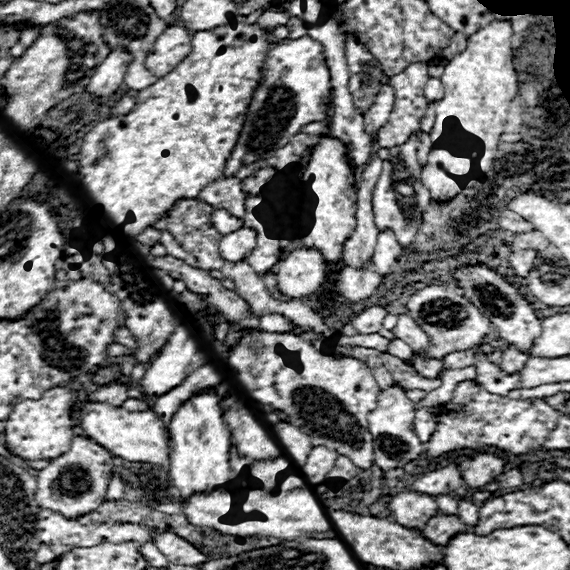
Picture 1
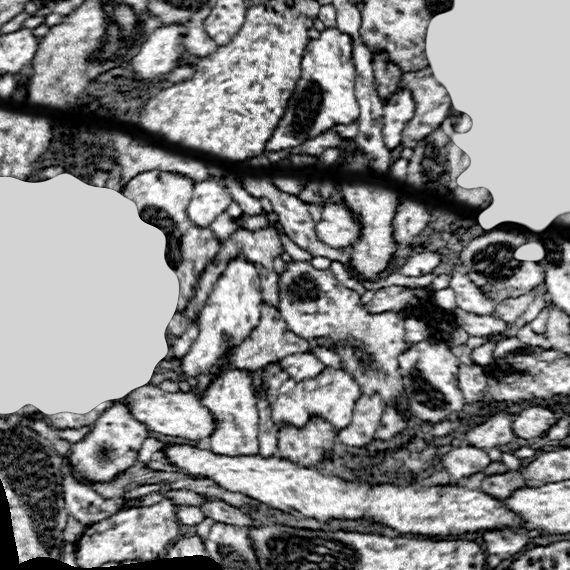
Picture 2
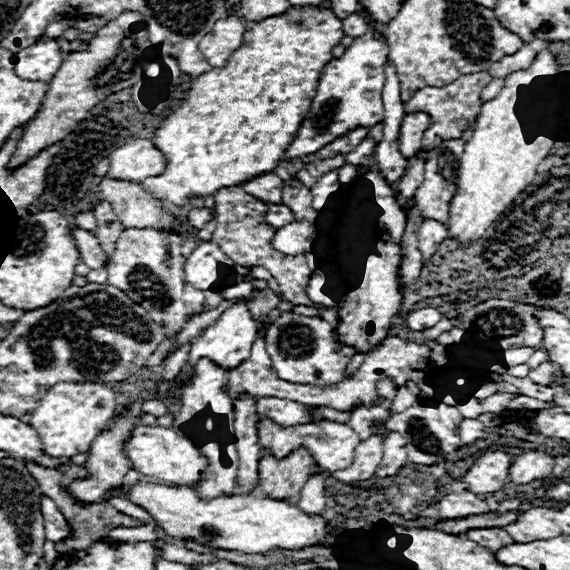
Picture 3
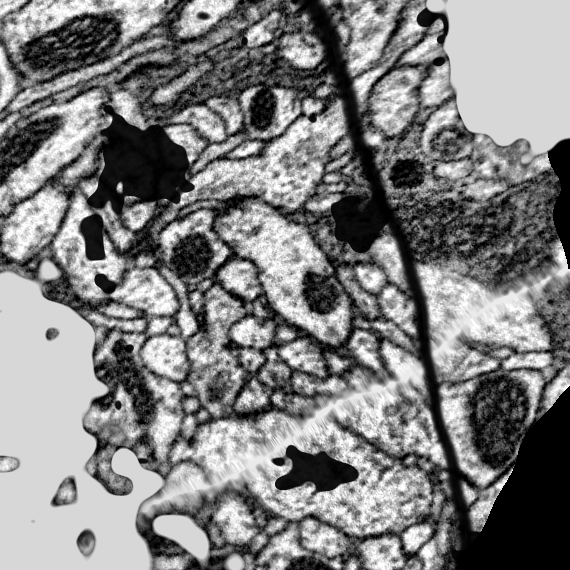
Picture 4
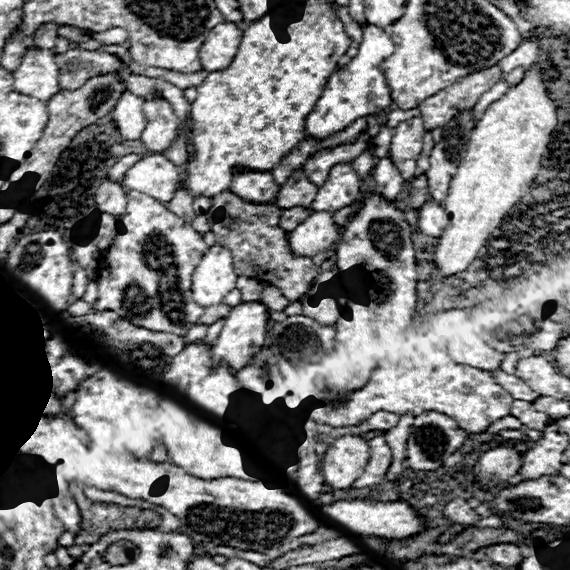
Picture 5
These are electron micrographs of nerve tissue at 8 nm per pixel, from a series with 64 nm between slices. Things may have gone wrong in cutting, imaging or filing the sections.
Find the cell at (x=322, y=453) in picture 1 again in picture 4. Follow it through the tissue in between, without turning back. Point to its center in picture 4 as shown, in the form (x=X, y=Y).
(x=209, y=126)

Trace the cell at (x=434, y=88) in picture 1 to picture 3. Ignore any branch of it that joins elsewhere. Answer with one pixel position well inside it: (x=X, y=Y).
(x=493, y=87)

